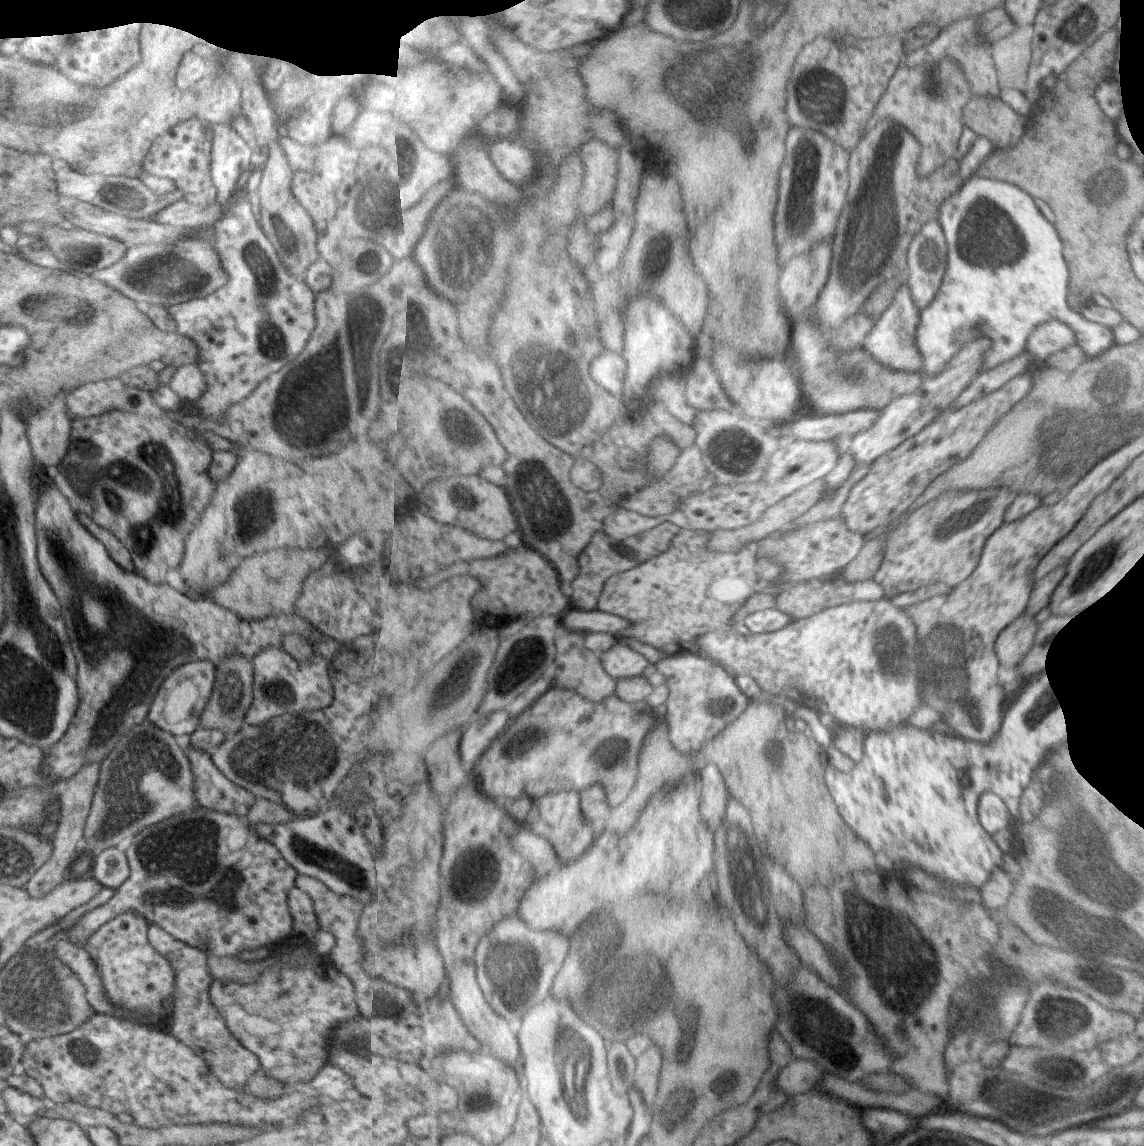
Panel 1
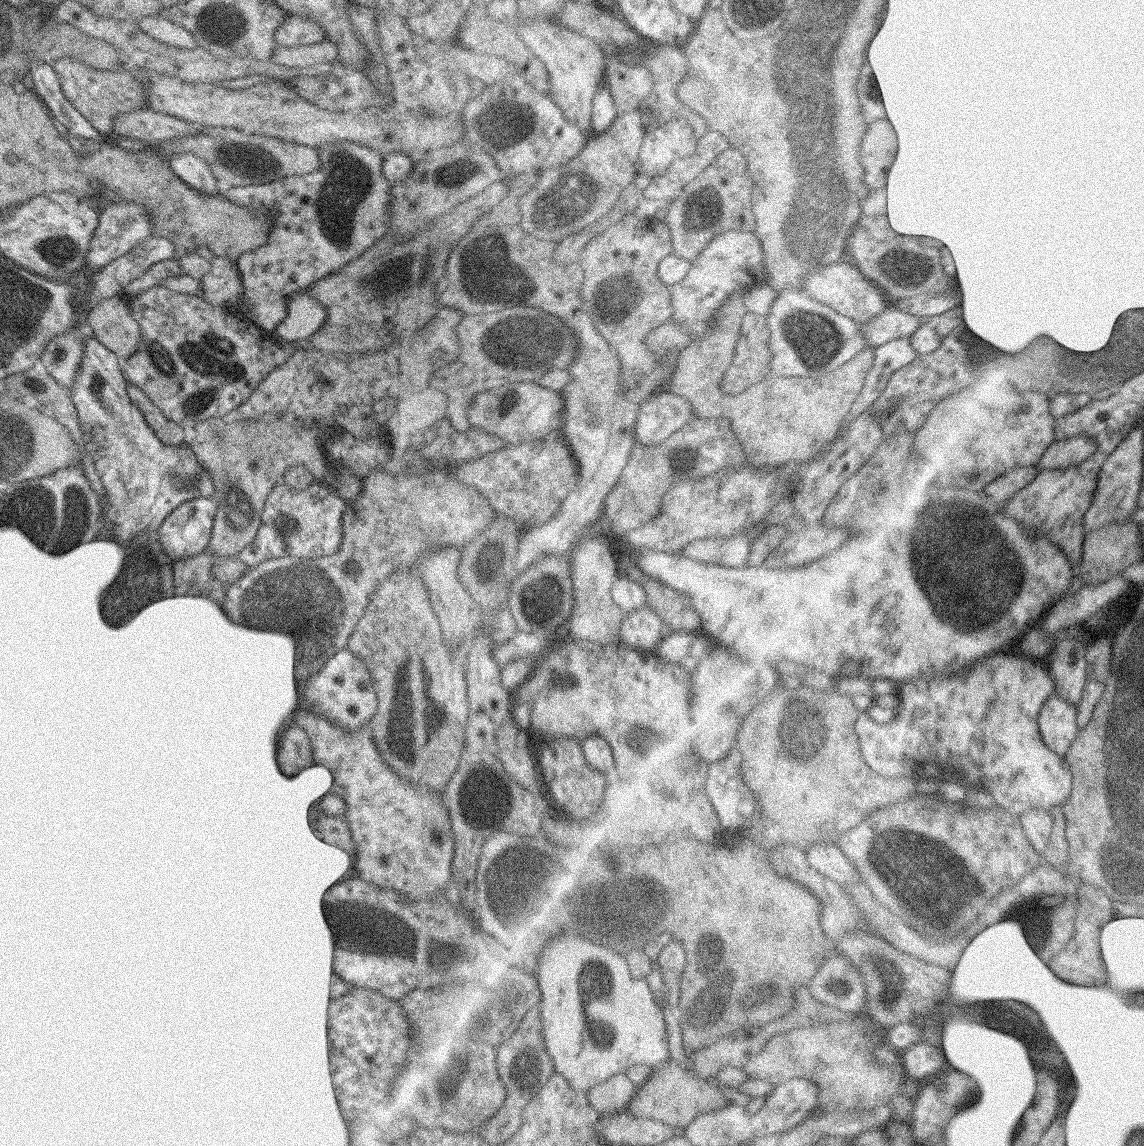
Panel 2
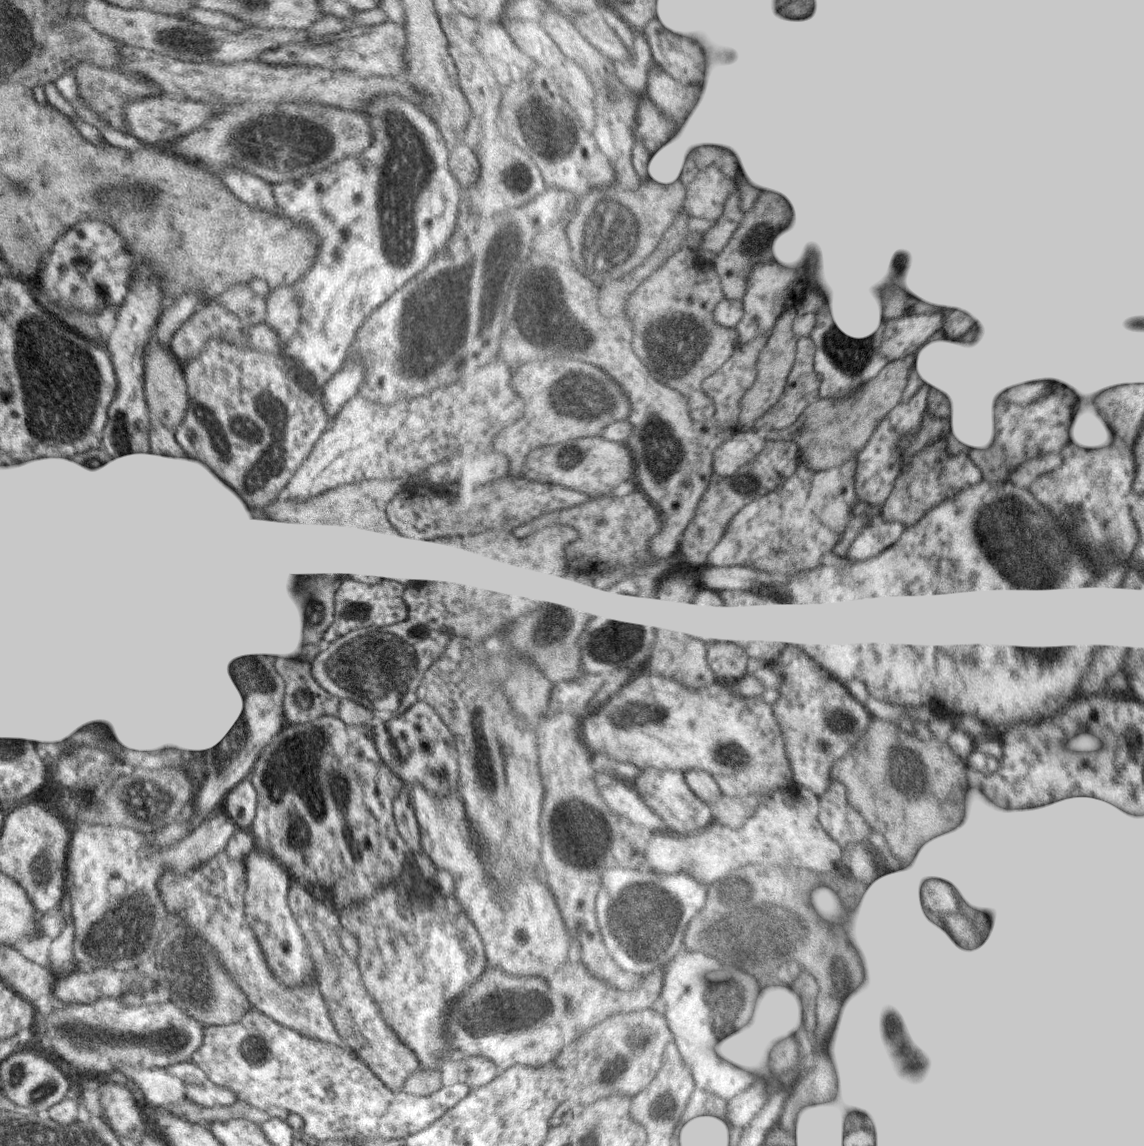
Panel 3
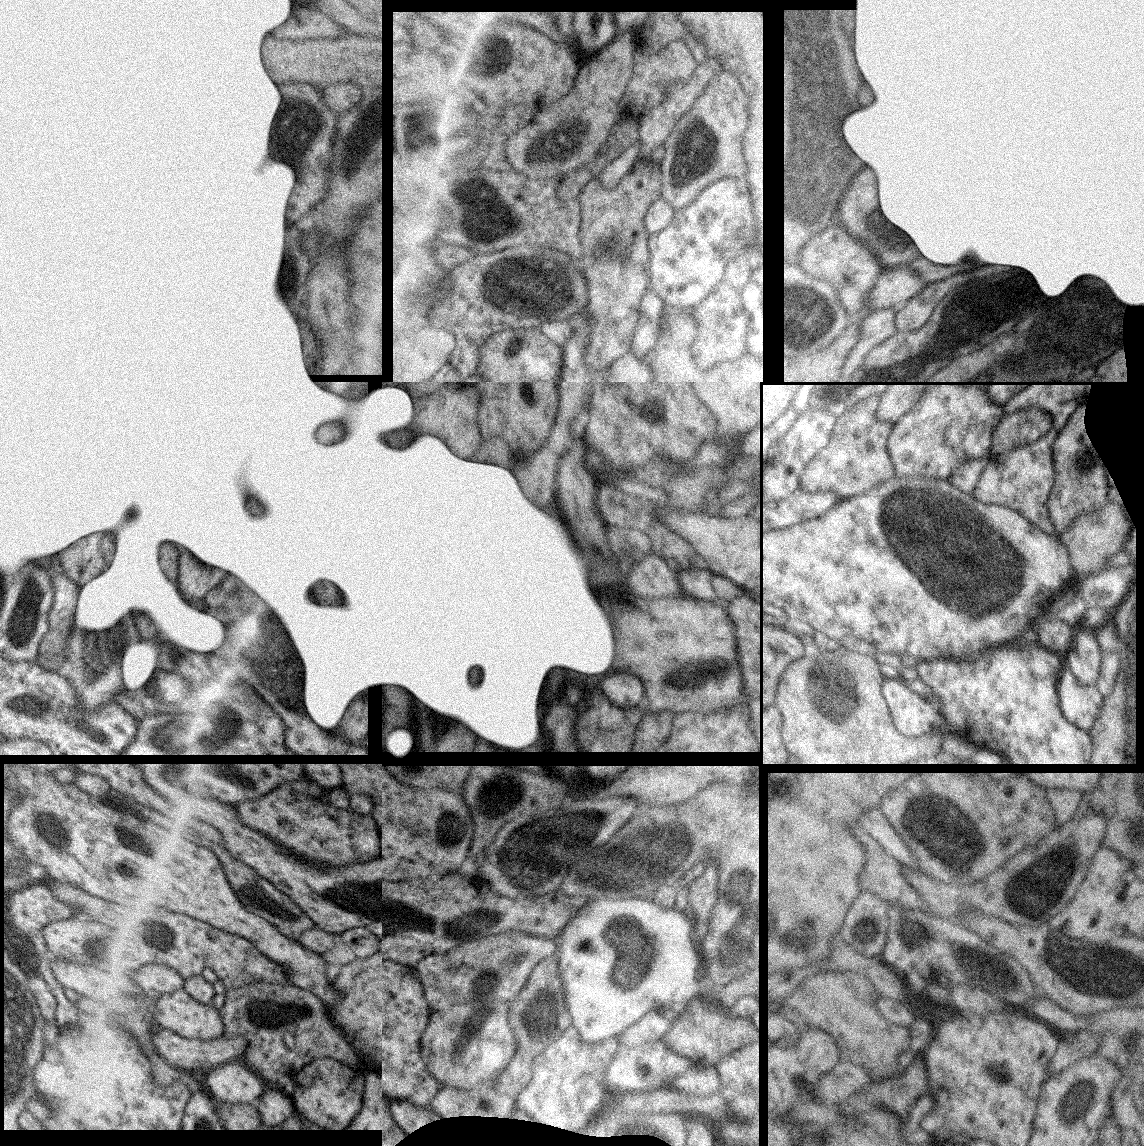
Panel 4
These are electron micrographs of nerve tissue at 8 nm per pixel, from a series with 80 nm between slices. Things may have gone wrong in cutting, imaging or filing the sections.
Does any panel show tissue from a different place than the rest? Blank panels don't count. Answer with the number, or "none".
none

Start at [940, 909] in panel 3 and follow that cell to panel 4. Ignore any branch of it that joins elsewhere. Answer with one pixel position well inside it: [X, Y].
[876, 823]

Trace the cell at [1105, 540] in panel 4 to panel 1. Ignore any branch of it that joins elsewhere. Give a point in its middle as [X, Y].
[1014, 640]

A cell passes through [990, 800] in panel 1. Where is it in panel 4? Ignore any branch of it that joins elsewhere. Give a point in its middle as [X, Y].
[1081, 705]

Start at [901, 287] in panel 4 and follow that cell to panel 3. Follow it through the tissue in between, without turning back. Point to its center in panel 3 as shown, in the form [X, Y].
[905, 337]

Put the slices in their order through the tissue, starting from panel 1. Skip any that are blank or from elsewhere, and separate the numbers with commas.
1, 3, 2, 4

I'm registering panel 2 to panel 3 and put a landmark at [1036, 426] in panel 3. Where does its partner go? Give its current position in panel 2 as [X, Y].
[1009, 439]

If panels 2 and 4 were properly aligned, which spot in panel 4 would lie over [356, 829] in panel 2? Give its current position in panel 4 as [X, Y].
[379, 826]

